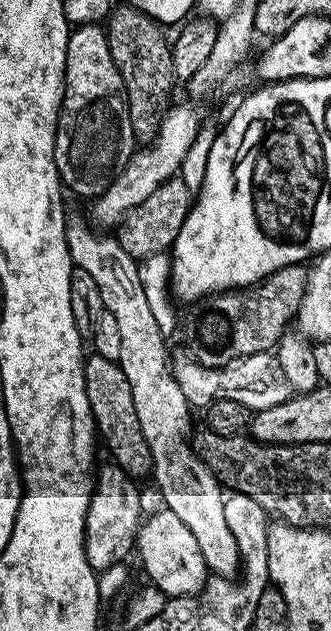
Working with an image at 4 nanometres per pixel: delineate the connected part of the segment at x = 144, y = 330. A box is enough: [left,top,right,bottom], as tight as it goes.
[66,213,244,579]

